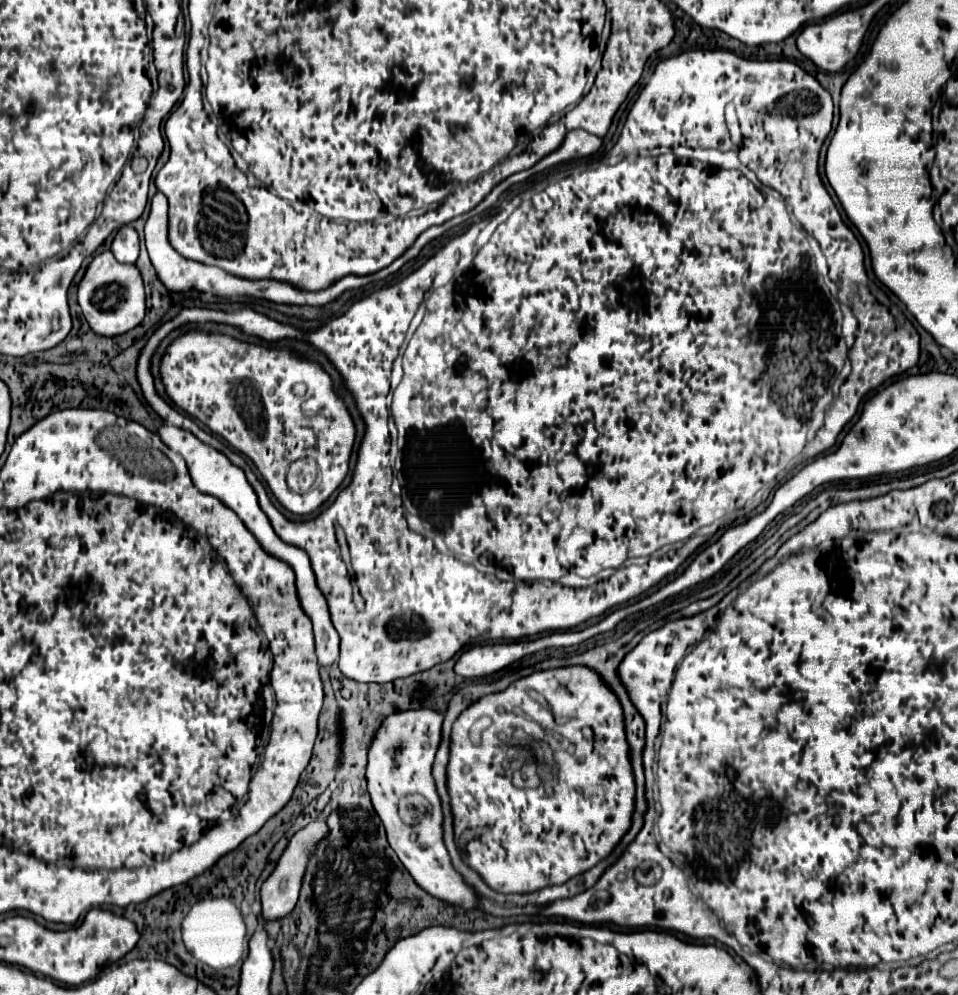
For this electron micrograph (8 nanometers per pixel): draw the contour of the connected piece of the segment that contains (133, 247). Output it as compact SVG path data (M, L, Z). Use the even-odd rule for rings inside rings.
M124 225L114 241L112 241L112 253L114 257L120 261L120 263L134 263L138 259L138 251L140 251L140 245L138 245L138 233L134 227L130 225Z

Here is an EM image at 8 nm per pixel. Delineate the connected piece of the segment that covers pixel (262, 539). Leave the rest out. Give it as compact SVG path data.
M162 423L162 425L156 429L156 433L160 435L160 439L162 439L172 451L176 451L176 453L180 453L180 455L184 457L184 461L186 461L186 465L188 465L188 471L190 471L190 477L192 477L192 483L194 483L194 487L196 487L198 491L202 491L202 493L206 493L206 495L214 495L214 497L220 499L226 507L230 507L230 509L242 519L242 523L246 525L246 529L258 539L258 543L262 545L262 549L264 549L268 555L272 555L272 557L276 557L276 559L280 559L280 561L284 561L284 563L288 563L288 565L292 567L292 571L294 571L294 575L296 575L296 589L298 589L300 605L302 605L304 613L310 617L310 621L312 621L312 625L314 625L314 639L316 639L316 657L318 657L318 663L320 663L322 667L332 665L332 663L338 659L338 643L340 643L340 639L338 639L338 633L336 633L336 629L334 629L334 625L332 625L332 621L330 621L330 613L328 613L326 599L324 599L322 591L320 591L318 585L316 585L316 579L314 579L314 573L312 573L308 555L306 555L302 549L298 549L298 547L294 547L294 545L288 545L288 543L280 541L280 537L274 533L274 529L272 529L268 517L266 517L264 511L260 509L260 505L258 505L258 501L256 501L256 493L254 493L254 489L250 487L250 483L246 481L244 471L242 471L240 467L232 465L232 463L226 459L224 453L220 453L220 451L208 447L206 443L202 443L200 439L196 439L190 431L184 431L184 429L180 429L180 427L170 427L170 425Z

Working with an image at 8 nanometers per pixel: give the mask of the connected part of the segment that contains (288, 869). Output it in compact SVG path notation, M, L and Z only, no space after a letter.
M316 819L316 821L312 821L306 829L298 831L298 833L290 839L290 843L288 843L284 855L280 857L280 861L278 861L274 873L264 881L262 891L260 891L262 917L264 917L264 921L278 921L278 919L286 917L286 915L294 909L294 905L296 905L296 901L298 901L298 895L300 895L300 883L302 883L304 869L306 869L308 851L314 849L314 845L316 845L324 835L328 835L328 827L324 825L322 819Z

